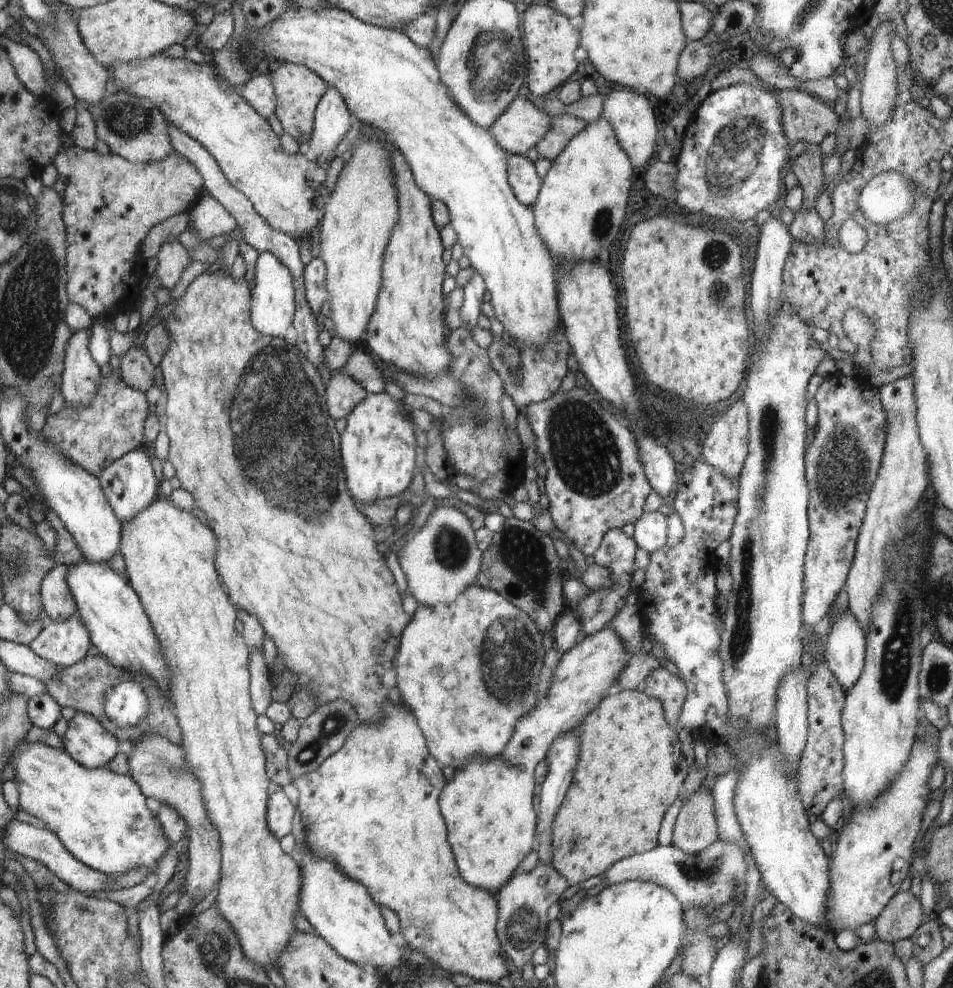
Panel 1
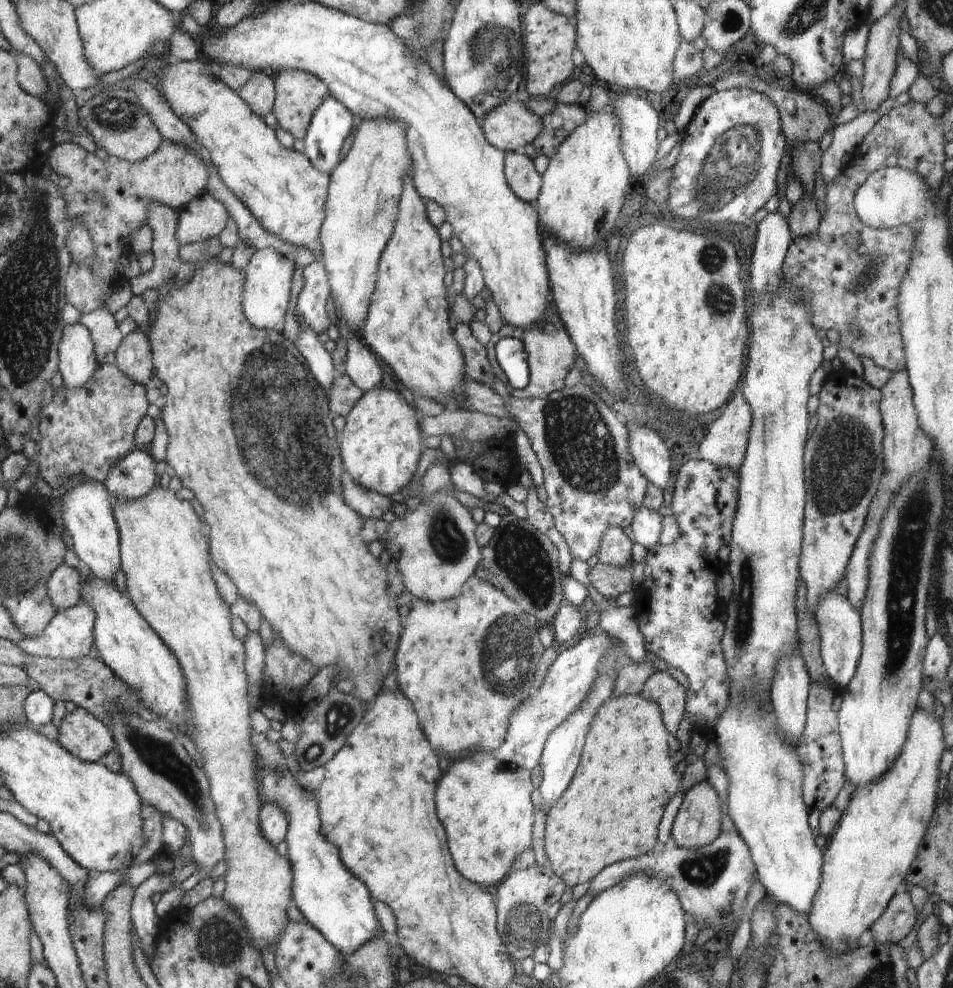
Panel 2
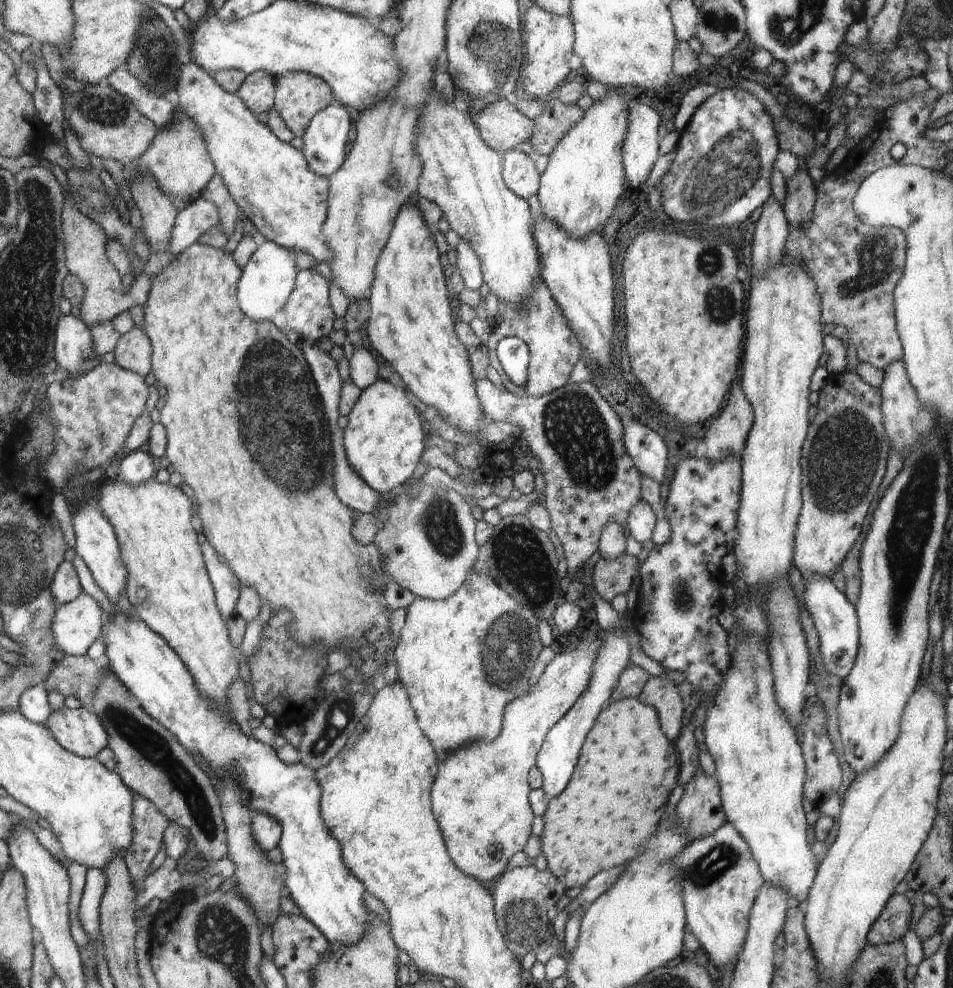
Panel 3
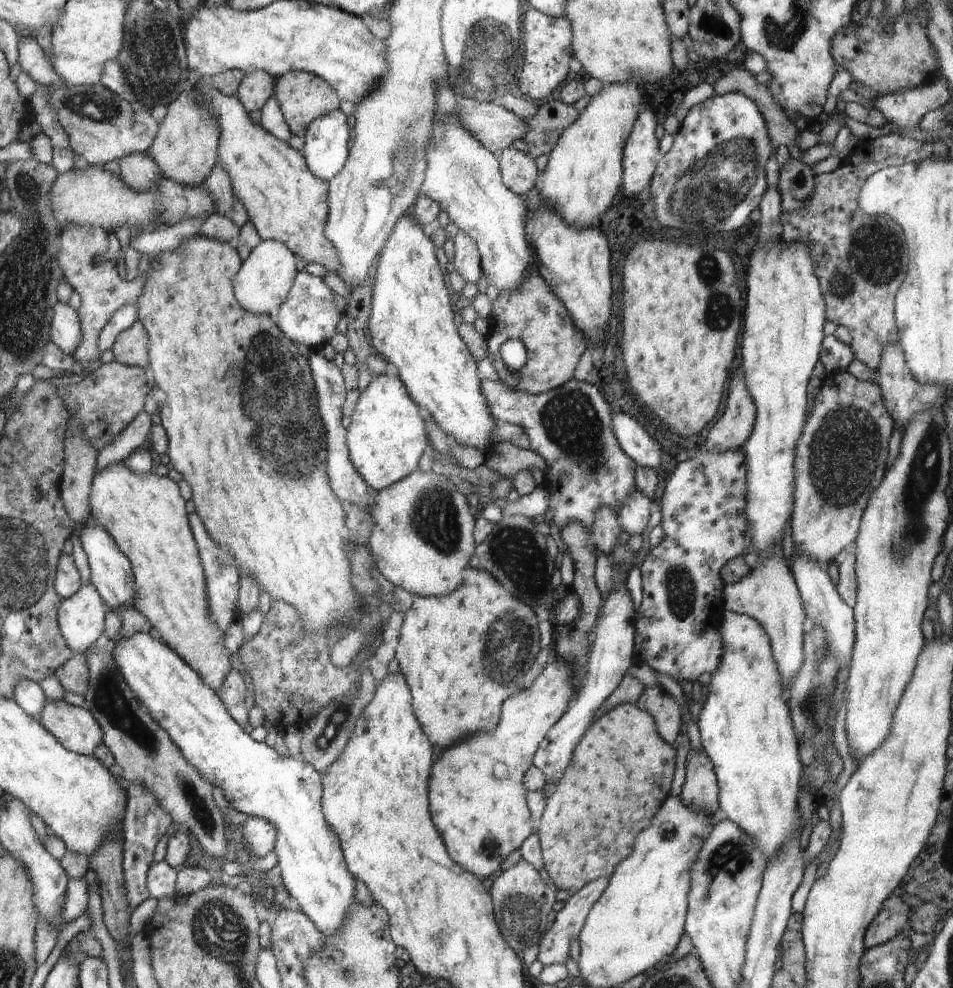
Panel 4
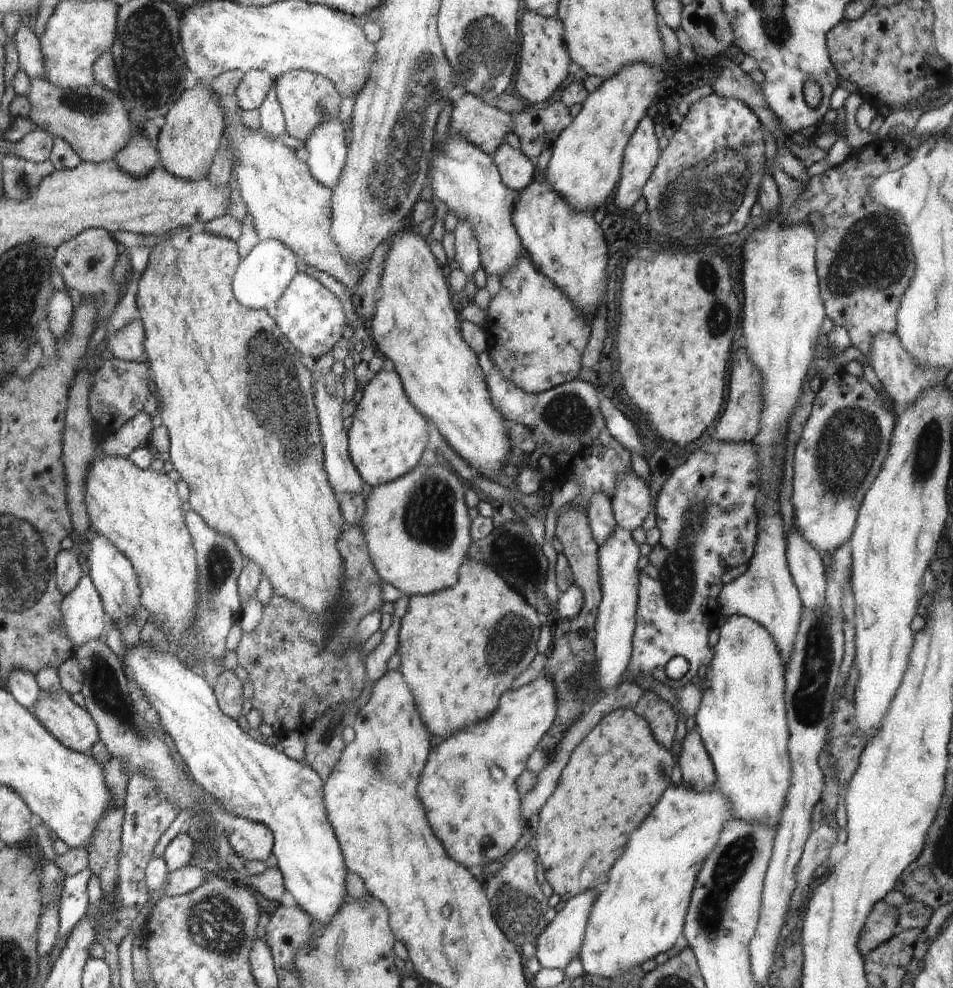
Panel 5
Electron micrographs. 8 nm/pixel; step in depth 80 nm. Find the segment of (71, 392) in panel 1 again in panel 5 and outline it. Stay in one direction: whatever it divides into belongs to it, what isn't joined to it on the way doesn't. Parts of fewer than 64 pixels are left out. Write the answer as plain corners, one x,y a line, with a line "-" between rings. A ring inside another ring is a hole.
56,289
52,293
45,315
49,322
49,329
57,340
65,337
65,334
71,329
74,310
68,290
66,292

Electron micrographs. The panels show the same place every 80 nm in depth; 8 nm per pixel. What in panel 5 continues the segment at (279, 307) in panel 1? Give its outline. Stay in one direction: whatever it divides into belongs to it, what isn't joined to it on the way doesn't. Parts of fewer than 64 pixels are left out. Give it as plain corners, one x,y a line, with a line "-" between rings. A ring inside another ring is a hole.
276,239
260,241
252,250
242,257
236,272
233,274
232,292
238,302
244,302
248,308
268,308
270,304
278,302
286,292
288,285
294,280
298,272
295,251
288,245

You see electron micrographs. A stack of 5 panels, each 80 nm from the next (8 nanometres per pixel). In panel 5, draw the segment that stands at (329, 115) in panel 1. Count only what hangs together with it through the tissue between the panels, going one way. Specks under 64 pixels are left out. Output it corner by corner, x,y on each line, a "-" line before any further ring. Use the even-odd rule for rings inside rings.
339,116
323,122
304,142
308,150
307,165
314,177
324,186
333,188
340,178
347,159
345,136
349,129

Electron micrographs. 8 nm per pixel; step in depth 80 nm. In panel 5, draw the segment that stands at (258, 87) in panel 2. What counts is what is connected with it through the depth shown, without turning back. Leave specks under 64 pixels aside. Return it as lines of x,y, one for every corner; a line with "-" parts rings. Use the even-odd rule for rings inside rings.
252,69
250,72
243,73
236,90
238,106
244,110
259,109
274,84
275,80
267,70

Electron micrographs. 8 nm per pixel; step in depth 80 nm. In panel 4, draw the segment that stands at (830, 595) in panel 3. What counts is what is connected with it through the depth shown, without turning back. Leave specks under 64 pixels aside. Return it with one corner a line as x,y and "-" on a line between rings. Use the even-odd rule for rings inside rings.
804,551
793,554
791,573
795,578
805,616
814,625
822,625
827,632
827,639
831,651
837,654
840,661
840,669
851,660
853,644
855,641
853,608
848,607
838,595
836,586
830,581
824,565
815,558
809,557

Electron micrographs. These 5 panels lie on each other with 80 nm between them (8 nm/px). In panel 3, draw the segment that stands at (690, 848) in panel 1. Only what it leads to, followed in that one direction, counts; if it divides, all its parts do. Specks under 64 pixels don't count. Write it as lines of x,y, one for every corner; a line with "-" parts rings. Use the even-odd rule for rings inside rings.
704,771
698,772
683,787
683,795
675,808
677,823
681,829
690,833
694,839
714,833
721,824
726,822
717,778
706,774

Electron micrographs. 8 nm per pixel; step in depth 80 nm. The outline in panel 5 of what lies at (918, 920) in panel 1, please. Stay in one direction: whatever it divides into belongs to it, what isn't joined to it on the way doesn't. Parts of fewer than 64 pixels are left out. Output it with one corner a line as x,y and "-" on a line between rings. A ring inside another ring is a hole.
878,901
872,907
864,921
863,929
857,942
860,954
867,955
879,944
886,942
895,934
897,926
897,908

